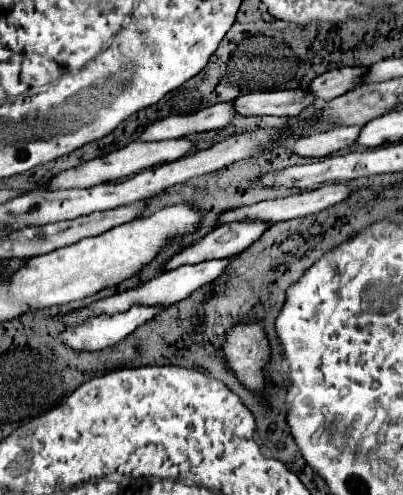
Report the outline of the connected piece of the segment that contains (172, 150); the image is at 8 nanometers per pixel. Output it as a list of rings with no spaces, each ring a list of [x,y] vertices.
[[[172,138],[172,140],[160,140],[160,142],[132,142],[128,146],[124,146],[122,150],[116,150],[116,152],[110,152],[108,156],[104,158],[94,158],[78,168],[72,168],[72,170],[66,170],[62,174],[58,174],[56,178],[50,180],[48,188],[50,190],[58,190],[58,188],[90,188],[90,186],[96,186],[96,184],[102,184],[102,182],[108,182],[108,180],[118,180],[118,178],[126,178],[126,176],[132,176],[134,172],[140,172],[140,170],[146,170],[146,168],[154,168],[154,166],[160,166],[160,164],[168,164],[168,162],[174,162],[174,160],[180,160],[188,154],[194,154],[198,148],[196,148],[196,142],[190,140],[190,138]]]

